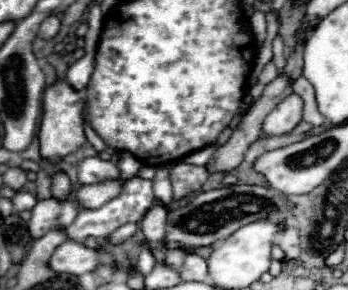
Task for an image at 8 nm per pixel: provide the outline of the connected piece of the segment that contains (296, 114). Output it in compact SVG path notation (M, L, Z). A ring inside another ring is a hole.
M290 94L286 96L264 120L262 124L262 132L266 136L282 136L288 134L290 130L294 130L300 120L302 120L302 108L304 102L298 94Z

